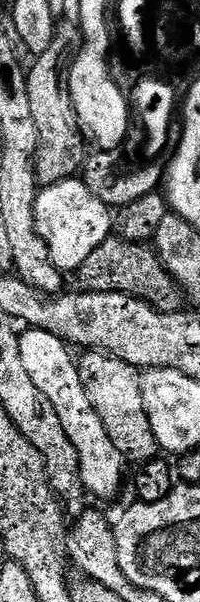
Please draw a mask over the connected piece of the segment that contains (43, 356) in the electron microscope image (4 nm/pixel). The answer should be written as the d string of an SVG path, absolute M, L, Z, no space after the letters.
M25 329L19 335L19 340L24 370L31 375L40 394L44 394L44 398L56 406L56 414L60 414L60 423L64 425L64 434L72 438L72 446L76 446L76 454L80 454L80 474L87 493L91 497L116 495L122 484L124 461L116 446L112 446L112 438L108 438L108 430L104 430L100 414L92 410L92 402L88 402L88 394L84 394L78 365L70 368L75 360L73 353L66 343L42 329Z

